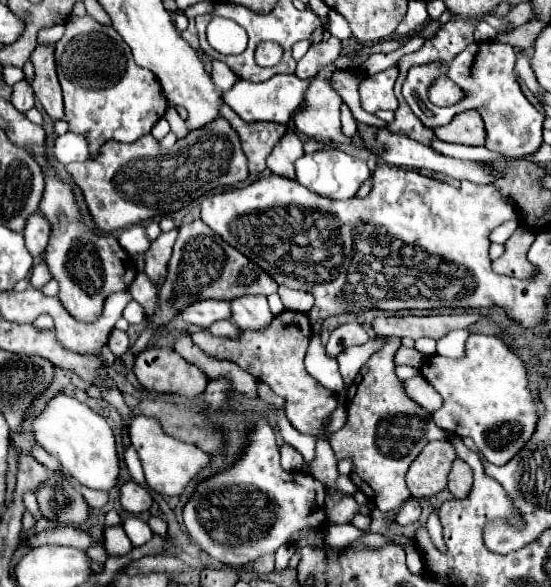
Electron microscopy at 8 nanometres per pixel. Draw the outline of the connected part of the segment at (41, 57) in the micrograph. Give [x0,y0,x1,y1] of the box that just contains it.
[31,44,64,120]

